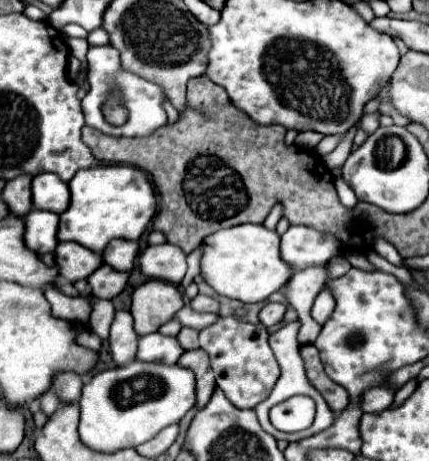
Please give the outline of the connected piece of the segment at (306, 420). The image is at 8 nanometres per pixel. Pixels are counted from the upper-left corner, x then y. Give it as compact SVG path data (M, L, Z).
M306 395L290 397L274 407L274 427L280 431L308 429L314 419L314 401Z

